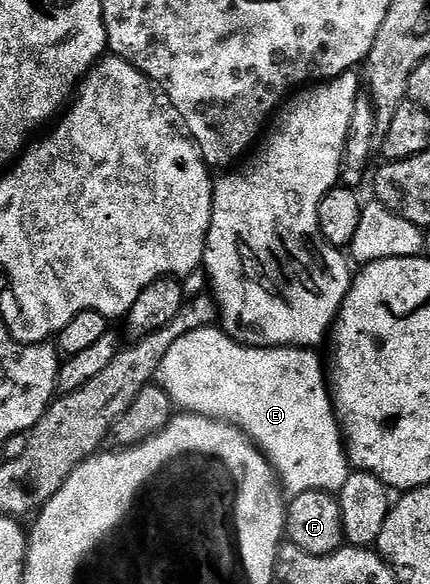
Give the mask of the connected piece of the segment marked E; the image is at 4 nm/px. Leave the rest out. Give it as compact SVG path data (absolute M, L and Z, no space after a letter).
M219 327L199 328L193 332L182 334L174 346L170 346L166 358L162 358L162 366L158 373L158 383L166 394L170 394L173 405L184 412L192 412L195 416L209 416L212 420L223 420L239 428L257 448L263 452L264 457L272 463L276 470L276 475L280 477L280 482L285 493L297 496L310 490L319 492L339 493L342 486L346 486L346 478L350 471L348 462L348 453L344 437L340 430L340 424L336 420L336 409L332 407L332 393L330 391L329 381L326 379L326 368L320 365L320 360L316 357L315 351L306 348L255 348L249 344L239 344L237 340L232 339L227 332Z

